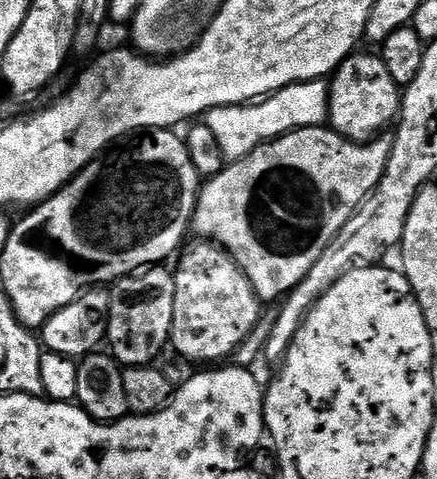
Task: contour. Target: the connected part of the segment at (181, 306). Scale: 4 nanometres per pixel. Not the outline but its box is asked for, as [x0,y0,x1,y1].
[169,241,260,365]

